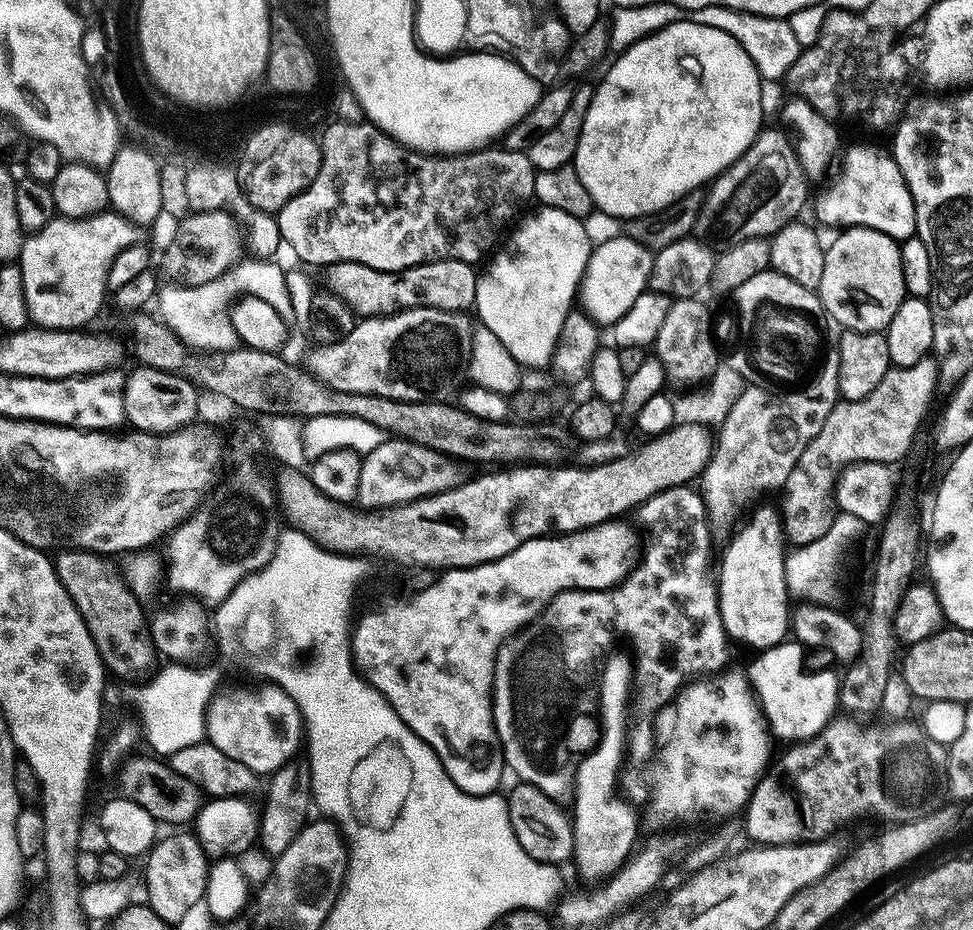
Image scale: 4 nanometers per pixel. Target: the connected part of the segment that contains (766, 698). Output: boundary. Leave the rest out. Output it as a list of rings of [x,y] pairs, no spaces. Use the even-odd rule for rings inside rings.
[[[783,642],[761,651],[757,660],[746,668],[747,682],[750,685],[756,703],[766,721],[766,728],[773,737],[788,742],[803,742],[816,736],[837,715],[839,705],[839,688],[841,677],[832,672],[804,672],[804,660],[796,656],[797,645],[792,642]]]

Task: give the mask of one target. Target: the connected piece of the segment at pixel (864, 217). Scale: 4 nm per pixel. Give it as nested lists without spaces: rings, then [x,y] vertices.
[[[852,144],[845,152],[843,149],[839,164],[840,173],[837,174],[836,181],[816,200],[817,225],[825,224],[828,228],[836,228],[835,230],[873,228],[882,234],[893,236],[898,242],[916,235],[914,202],[910,198],[902,170],[898,170],[898,162],[887,147]]]

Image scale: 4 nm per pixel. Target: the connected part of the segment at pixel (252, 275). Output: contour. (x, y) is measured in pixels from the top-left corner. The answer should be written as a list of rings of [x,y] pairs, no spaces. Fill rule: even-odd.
[[[270,258],[243,259],[226,274],[212,282],[196,285],[179,285],[175,282],[161,285],[157,291],[156,310],[158,318],[184,344],[196,351],[228,352],[239,345],[239,338],[230,323],[226,322],[226,307],[242,296],[260,298],[283,319],[289,330],[297,329],[294,307],[286,284],[284,266]]]

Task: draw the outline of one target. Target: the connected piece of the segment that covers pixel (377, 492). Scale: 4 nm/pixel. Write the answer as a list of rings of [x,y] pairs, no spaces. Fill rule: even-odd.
[[[383,444],[372,451],[368,452],[360,462],[360,473],[358,474],[358,488],[355,503],[364,510],[381,510],[386,508],[396,508],[399,504],[408,504],[412,500],[420,500],[423,495],[420,492],[410,492],[410,482],[416,480],[416,476],[434,476],[442,474],[444,482],[440,484],[440,492],[445,492],[447,488],[456,486],[458,480],[449,466],[437,453],[431,450],[422,450],[422,466],[418,468],[416,462],[410,458],[416,452],[412,448],[402,448],[396,444]],[[388,464],[392,469],[388,469]],[[438,468],[438,470],[436,470]],[[364,507],[364,508],[363,508]]]

